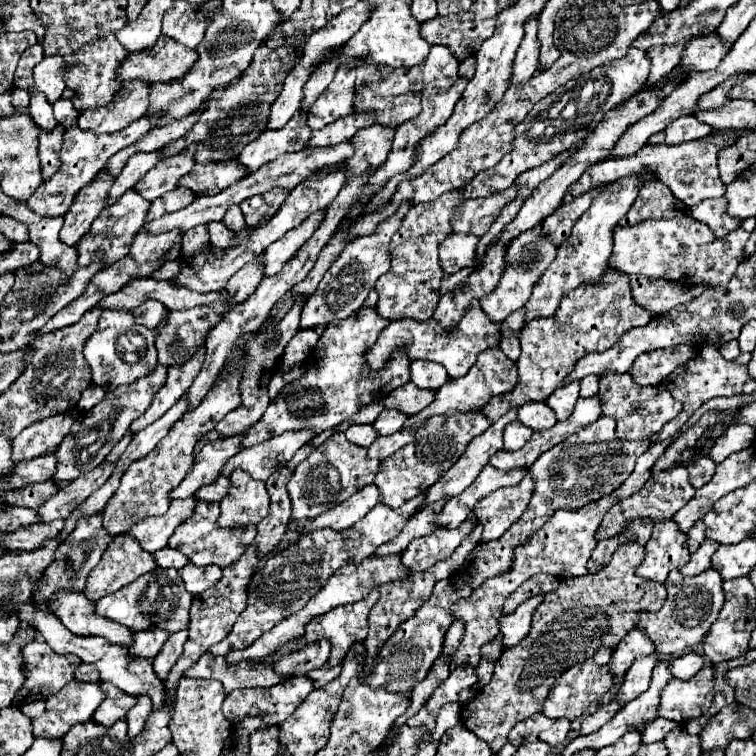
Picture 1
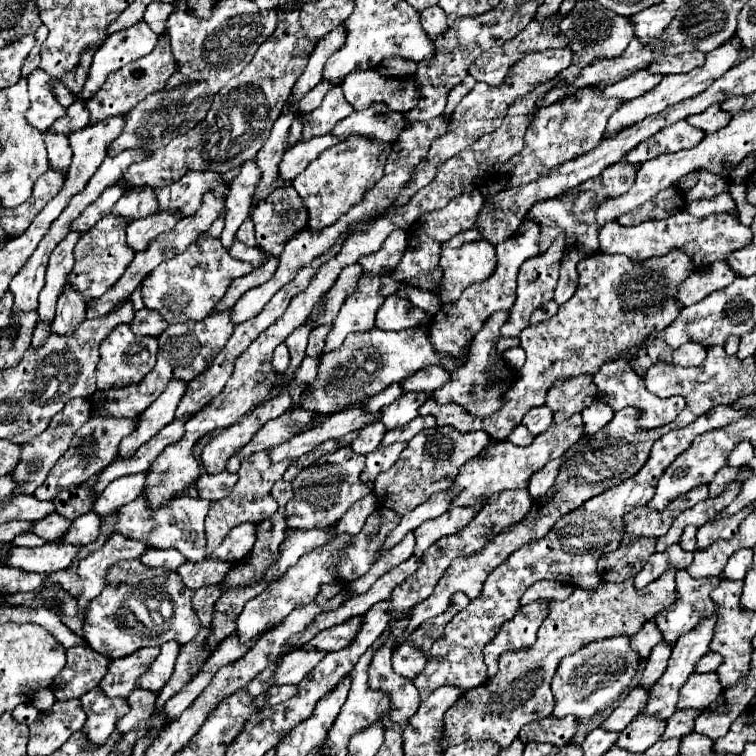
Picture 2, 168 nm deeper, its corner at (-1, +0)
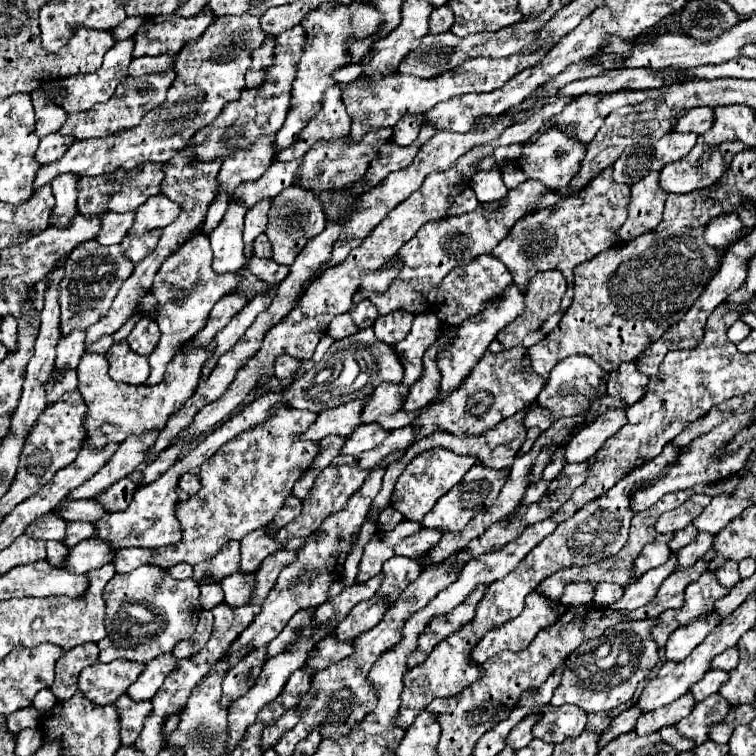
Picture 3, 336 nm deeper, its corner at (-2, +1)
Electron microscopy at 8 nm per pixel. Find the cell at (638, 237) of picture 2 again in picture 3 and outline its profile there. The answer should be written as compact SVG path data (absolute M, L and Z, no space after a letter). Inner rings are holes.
M736 212L722 214L710 220L710 224L704 228L704 240L714 248L728 248L740 228L742 228L742 222Z

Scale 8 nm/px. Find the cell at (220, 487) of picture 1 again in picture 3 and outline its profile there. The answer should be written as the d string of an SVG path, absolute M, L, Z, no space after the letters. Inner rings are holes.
M184 474L184 476L180 476L180 480L178 480L178 488L182 490L182 492L186 492L186 494L196 494L198 490L200 490L200 478L198 476L194 476L194 474Z

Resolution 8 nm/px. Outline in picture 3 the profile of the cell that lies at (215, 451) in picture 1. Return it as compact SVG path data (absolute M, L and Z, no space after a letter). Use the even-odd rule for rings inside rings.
M368 396L318 414L318 420L310 426L310 430L306 434L302 434L302 438L304 440L322 440L328 434L348 436L350 432L354 432L360 426L362 404L366 404L366 400L368 400Z

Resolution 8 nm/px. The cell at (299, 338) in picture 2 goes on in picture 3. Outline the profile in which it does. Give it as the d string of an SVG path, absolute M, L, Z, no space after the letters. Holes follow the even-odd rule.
M282 406L278 408L278 414L272 416L268 422L248 432L242 432L230 444L220 448L210 460L206 460L206 464L200 466L200 484L202 484L200 492L178 502L178 508L176 508L176 514L182 526L182 540L166 548L156 548L154 566L170 568L180 562L188 562L192 566L200 564L204 560L210 560L226 542L242 540L248 532L270 524L270 520L282 508L284 500L292 494L294 482L302 476L302 472L310 468L314 456L318 454L318 442L298 438L310 428L310 424L314 424L314 420L316 420L316 414L310 410L294 410L294 408Z

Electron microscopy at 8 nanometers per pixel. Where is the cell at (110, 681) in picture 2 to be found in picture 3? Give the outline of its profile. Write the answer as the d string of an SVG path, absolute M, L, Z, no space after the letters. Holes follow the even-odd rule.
M114 660L110 664L98 662L78 674L78 690L92 704L114 704L118 696L126 694L128 686L142 674L144 664L130 660Z

